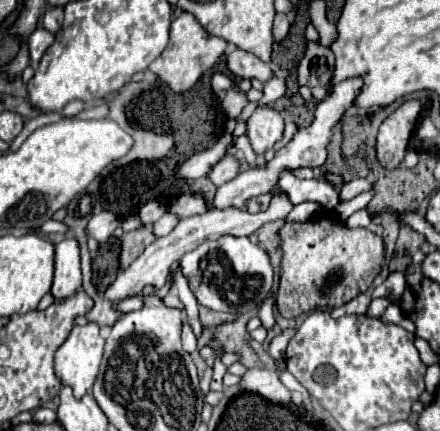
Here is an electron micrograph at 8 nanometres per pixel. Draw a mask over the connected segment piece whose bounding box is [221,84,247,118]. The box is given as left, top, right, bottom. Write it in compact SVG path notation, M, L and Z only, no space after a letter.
M233 84L233 88L229 88L229 90L227 90L227 96L225 96L225 100L221 102L221 106L223 106L223 110L225 110L225 114L227 114L227 116L235 118L235 116L239 116L239 114L241 114L241 110L247 106L245 94L237 92L237 86Z

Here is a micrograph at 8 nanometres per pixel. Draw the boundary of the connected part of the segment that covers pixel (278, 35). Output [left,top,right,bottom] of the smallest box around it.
[273,14,291,40]

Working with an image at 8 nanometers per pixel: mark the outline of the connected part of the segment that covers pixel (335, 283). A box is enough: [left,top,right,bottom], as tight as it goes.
[277,218,385,318]

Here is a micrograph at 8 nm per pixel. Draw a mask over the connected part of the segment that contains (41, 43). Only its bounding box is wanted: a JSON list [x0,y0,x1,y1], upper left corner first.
[27,26,55,66]

